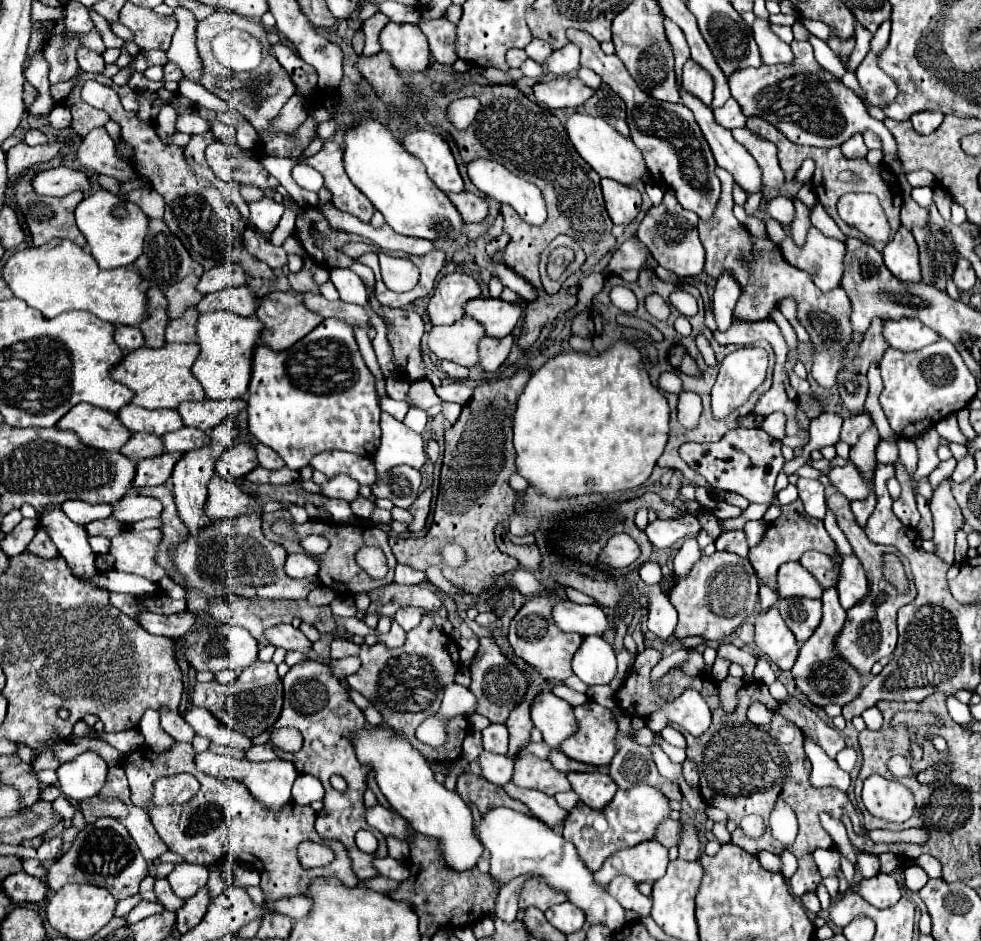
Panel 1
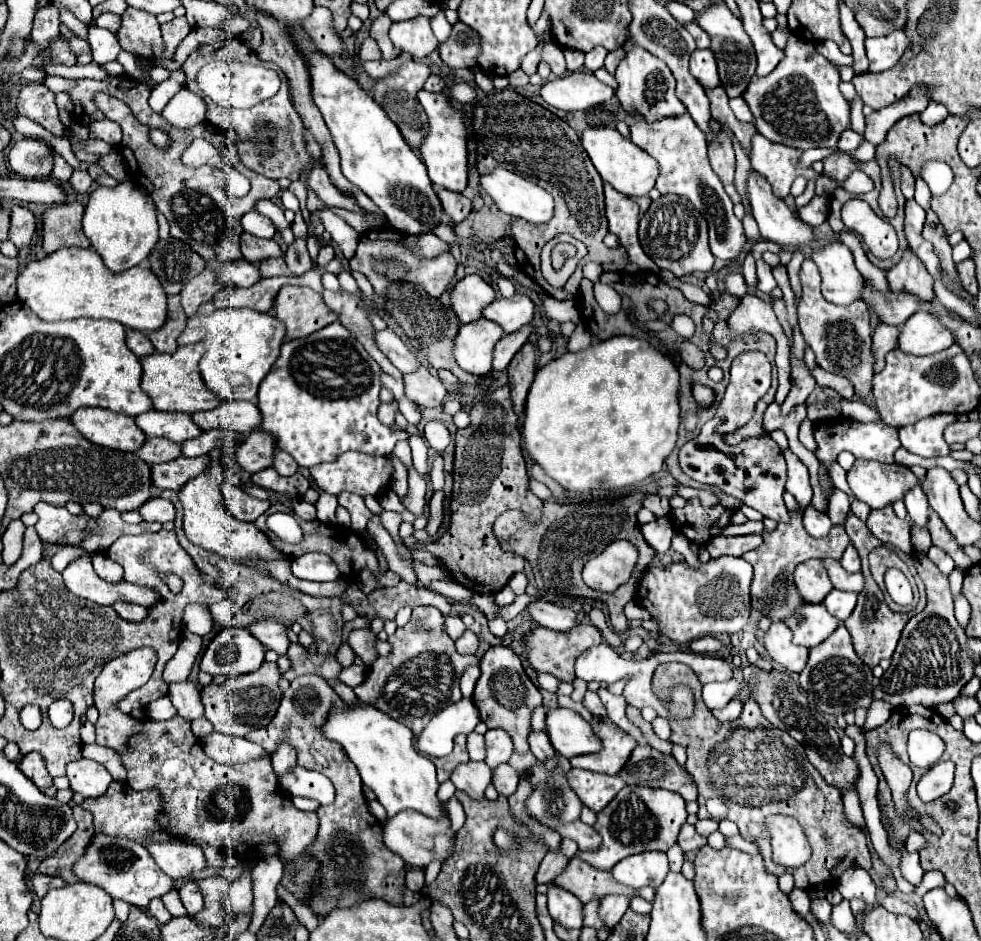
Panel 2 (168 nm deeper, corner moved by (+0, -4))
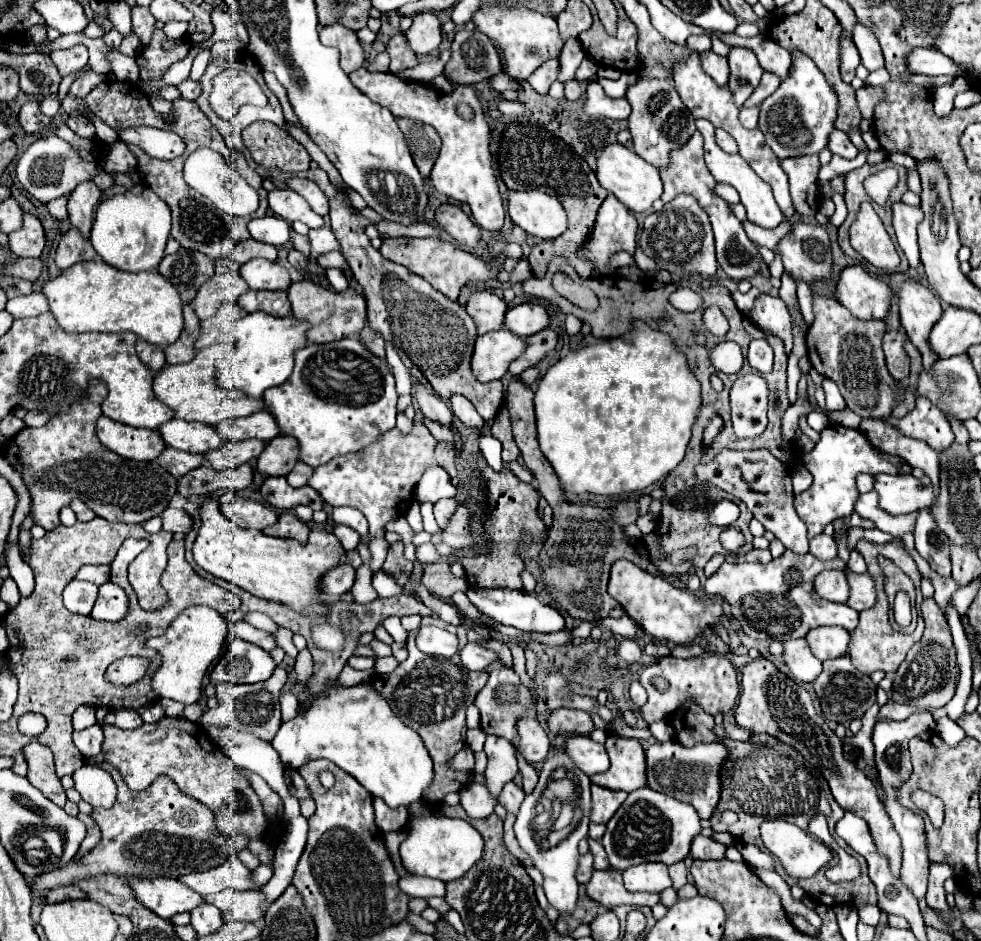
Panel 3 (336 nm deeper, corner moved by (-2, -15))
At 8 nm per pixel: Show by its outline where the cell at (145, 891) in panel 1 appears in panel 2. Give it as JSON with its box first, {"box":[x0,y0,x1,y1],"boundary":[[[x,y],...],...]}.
{"box":[148,899,172,925],"boundary":[[[160,899],[150,901],[150,905],[148,905],[148,913],[150,913],[154,919],[158,919],[158,923],[160,923],[160,925],[162,925],[164,921],[172,919],[172,915],[166,911],[166,907],[162,905],[162,901],[160,901]]]}

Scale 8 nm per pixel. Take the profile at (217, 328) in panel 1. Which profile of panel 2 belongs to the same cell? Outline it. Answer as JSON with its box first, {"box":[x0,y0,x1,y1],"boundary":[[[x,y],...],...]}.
{"box":[200,309,284,401],"boundary":[[[218,309],[204,319],[206,353],[200,359],[200,375],[206,387],[222,401],[256,401],[260,381],[278,359],[284,341],[284,325],[268,313],[252,309]]]}

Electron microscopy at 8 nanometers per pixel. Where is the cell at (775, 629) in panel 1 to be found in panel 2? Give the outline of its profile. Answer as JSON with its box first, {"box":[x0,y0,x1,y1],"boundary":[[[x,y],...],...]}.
{"box":[764,621,808,673],"boundary":[[[774,621],[764,633],[764,647],[772,661],[788,673],[800,673],[808,659],[808,649],[792,641],[792,631],[784,621]]]}

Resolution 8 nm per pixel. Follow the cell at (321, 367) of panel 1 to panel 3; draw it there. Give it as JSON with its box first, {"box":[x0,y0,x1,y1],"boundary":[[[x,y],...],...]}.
{"box":[264,336,398,468],"boundary":[[[356,336],[332,344],[308,344],[306,348],[298,350],[290,380],[264,392],[264,402],[274,414],[280,432],[294,436],[300,442],[300,460],[312,468],[326,464],[338,454],[362,450],[388,428],[392,428],[396,424],[396,400],[398,394],[390,368],[386,366],[386,362],[374,356]]]}

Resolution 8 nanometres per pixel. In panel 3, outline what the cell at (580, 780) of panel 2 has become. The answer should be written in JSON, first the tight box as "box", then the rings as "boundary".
{"box":[590,784,628,824],"boundary":[[[592,784],[592,816],[590,816],[590,820],[596,824],[606,824],[614,816],[614,812],[622,806],[626,796],[628,796],[626,792],[616,792],[616,790],[608,790],[608,788]]]}

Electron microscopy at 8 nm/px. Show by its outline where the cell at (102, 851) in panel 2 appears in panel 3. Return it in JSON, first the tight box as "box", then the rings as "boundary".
{"box":[128,878,206,920],"boundary":[[[172,878],[128,880],[128,884],[146,908],[166,920],[180,912],[192,912],[192,908],[198,908],[206,902],[198,892]]]}

